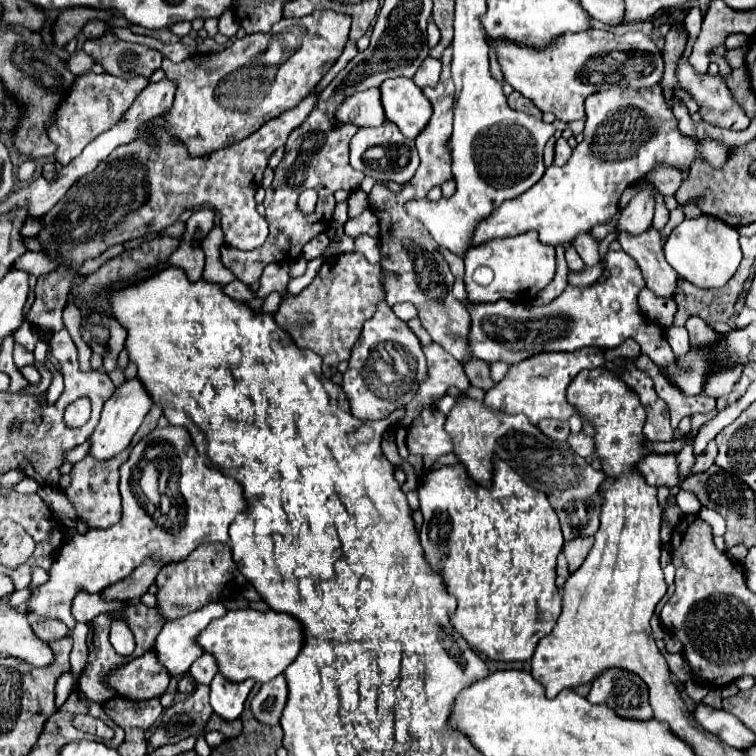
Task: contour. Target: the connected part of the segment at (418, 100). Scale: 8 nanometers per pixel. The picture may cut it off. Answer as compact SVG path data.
M389 78L381 82L381 104L385 118L397 124L407 138L415 138L431 118L431 104L421 88L409 78Z

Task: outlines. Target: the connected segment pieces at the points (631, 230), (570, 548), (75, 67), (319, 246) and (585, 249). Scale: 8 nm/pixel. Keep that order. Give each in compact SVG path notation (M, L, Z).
M649 190L639 192L625 208L621 208L621 216L615 228L615 234L641 234L651 226L653 220L653 194Z
M577 536L577 538L569 540L569 542L565 542L563 554L565 554L567 562L569 562L571 572L575 572L585 562L591 546L593 546L593 536Z
M75 52L75 54L71 54L71 58L67 60L69 70L73 70L77 76L83 76L83 74L91 72L91 68L93 68L95 64L97 64L97 60L91 58L91 56L85 54L85 52Z
M321 232L321 234L317 234L311 242L307 242L307 244L303 246L303 256L305 256L307 260L313 260L313 258L317 258L317 256L323 254L323 250L327 248L327 244L329 244L329 236L327 236L325 232Z
M587 232L587 234L581 234L573 240L573 246L575 250L579 252L579 256L583 258L583 262L587 266L595 266L599 262L599 252L597 252L597 242L593 240L593 236Z

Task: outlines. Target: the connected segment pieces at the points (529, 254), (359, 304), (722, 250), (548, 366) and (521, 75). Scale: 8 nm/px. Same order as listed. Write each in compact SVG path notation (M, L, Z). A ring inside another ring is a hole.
M525 232L511 238L495 238L473 246L465 254L465 288L471 302L495 302L509 300L517 304L533 302L533 298L553 280L555 276L555 248L543 246L535 232ZM477 266L489 266L495 278L489 286L479 286L473 282L473 272Z
M357 252L339 254L323 262L319 274L305 290L281 302L275 312L275 322L289 332L299 348L309 348L319 354L323 358L323 374L333 378L339 362L349 360L351 346L359 338L363 322L375 314L381 300L385 300L381 264L369 264L365 256Z
M701 214L699 218L685 218L669 234L663 250L665 250L665 260L675 268L675 272L683 280L703 290L725 286L737 272L743 258L737 228L731 228L719 218L711 218L707 214Z
M587 346L577 352L541 352L535 354L523 362L511 364L505 378L497 382L493 388L485 392L483 404L495 412L507 412L507 414L517 414L525 412L531 424L537 424L543 418L555 418L555 420L569 420L569 416L577 414L575 408L567 402L565 390L569 382L585 368L597 368L605 366L605 356L603 350L597 346Z
M589 28L583 32L565 32L543 48L529 48L509 38L491 36L487 36L487 44L497 52L497 62L505 82L543 112L551 112L563 122L583 118L585 98L599 88L615 84L625 88L647 88L657 84L663 76L661 52L643 32L615 34Z

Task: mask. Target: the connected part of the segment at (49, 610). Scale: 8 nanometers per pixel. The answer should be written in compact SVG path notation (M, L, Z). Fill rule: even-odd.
M173 426L155 428L145 440L133 446L129 460L120 468L121 520L105 530L87 530L85 534L77 532L69 544L63 544L57 560L49 568L49 582L41 588L33 588L29 610L41 620L59 618L69 626L69 630L73 630L75 618L71 616L71 602L79 590L101 592L105 586L131 574L131 570L135 570L147 558L163 564L175 564L185 560L201 544L229 542L227 530L235 516L243 510L243 504L239 500L239 490L229 492L227 486L229 478L223 476L219 470L213 470L197 456L187 430ZM155 444L161 448L163 462L171 462L171 470L175 470L173 484L177 486L177 492L169 498L171 506L167 508L165 518L163 512L159 512L159 506L147 508L149 504L139 490L141 462L147 450ZM157 520L167 520L167 530L163 530Z

